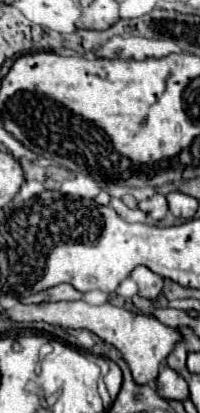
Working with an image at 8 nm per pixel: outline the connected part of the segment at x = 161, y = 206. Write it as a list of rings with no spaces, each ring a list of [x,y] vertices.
[[[155,193],[153,197],[139,201],[139,209],[141,209],[141,211],[145,211],[151,219],[161,221],[161,219],[165,217],[165,213],[167,213],[167,201],[165,201],[165,197],[163,197],[163,195]]]

